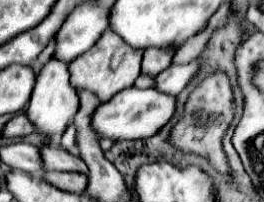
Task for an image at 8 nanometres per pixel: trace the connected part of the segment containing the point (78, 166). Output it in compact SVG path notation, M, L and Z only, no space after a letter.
M43 145L43 147L39 147L39 153L41 153L43 171L79 171L79 173L87 173L87 167L85 167L83 159L77 157L77 155L71 155L65 149Z

